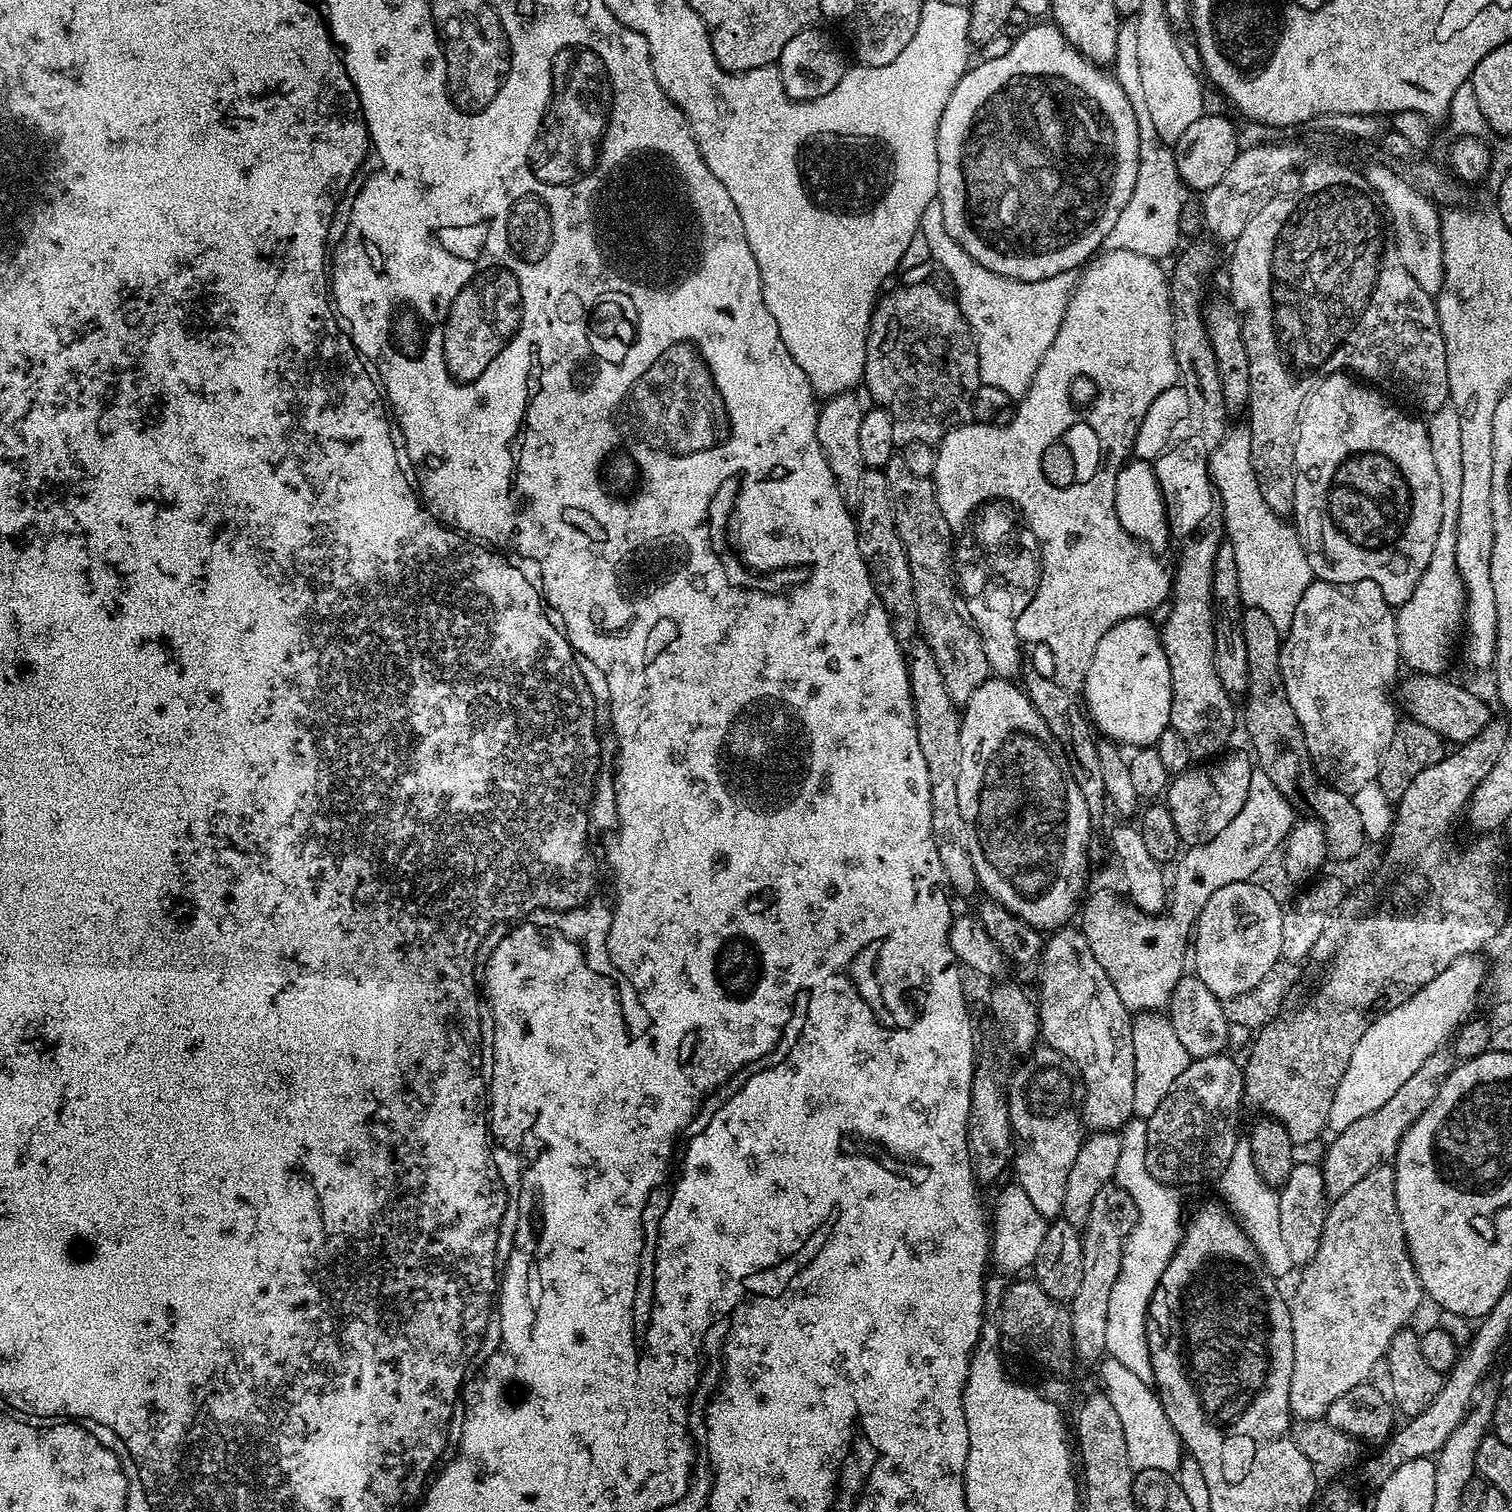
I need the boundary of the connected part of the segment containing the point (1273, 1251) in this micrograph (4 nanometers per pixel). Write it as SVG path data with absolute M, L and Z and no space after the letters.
M1237 1139L1234 1154L1226 1166L1226 1170L1218 1181L1219 1199L1223 1201L1229 1212L1240 1221L1244 1233L1252 1239L1252 1245L1258 1250L1260 1261L1273 1277L1280 1278L1283 1272L1293 1271L1294 1265L1286 1246L1282 1243L1282 1230L1278 1223L1278 1192L1258 1174L1254 1166L1254 1154L1250 1154L1247 1139Z

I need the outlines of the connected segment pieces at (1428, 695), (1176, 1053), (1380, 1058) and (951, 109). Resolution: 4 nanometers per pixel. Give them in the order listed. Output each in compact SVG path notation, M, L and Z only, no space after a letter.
M1412 674L1409 675L1409 680L1401 679L1400 684L1400 700L1398 696L1398 704L1401 709L1404 708L1409 717L1418 722L1422 722L1422 726L1430 726L1430 730L1434 730L1434 734L1438 734L1441 740L1445 742L1451 742L1453 745L1459 746L1470 742L1474 737L1481 732L1481 730L1488 725L1490 719L1490 713L1488 708L1471 692L1468 688L1463 688L1460 684L1455 684L1454 681L1444 681L1443 675L1437 674L1434 676L1425 676L1423 674Z
M1142 1012L1132 1021L1132 1037L1134 1038L1134 1106L1133 1115L1141 1120L1152 1117L1162 1098L1174 1086L1178 1074L1186 1070L1190 1057L1182 1042L1178 1042L1178 1034L1174 1034L1174 1026L1167 1015L1160 1012Z
M1473 954L1450 962L1450 966L1446 966L1446 970L1442 970L1442 974L1434 978L1434 982L1426 982L1426 986L1422 986L1422 990L1418 990L1414 998L1402 1002L1402 1006L1394 1006L1389 1012L1381 1012L1373 1020L1366 1034L1358 1038L1358 1046L1354 1046L1354 1054L1350 1054L1350 1066L1346 1066L1346 1074L1342 1074L1342 1082L1338 1082L1338 1090L1334 1094L1334 1102L1330 1106L1328 1119L1328 1128L1333 1133L1346 1130L1346 1126L1350 1126L1350 1122L1358 1122L1362 1114L1370 1114L1378 1110L1378 1106L1385 1105L1401 1089L1401 1085L1409 1081L1409 1077L1413 1076L1414 1071L1418 1070L1418 1066L1421 1066L1426 1058L1430 1058L1436 1051L1445 1047L1449 1037L1461 1024L1465 1023L1469 1015L1467 1012L1471 1010L1480 987L1483 984L1485 987L1486 972L1484 976L1482 957L1483 955Z
M1036 22L1033 24L1036 25L1033 28L1026 29L1001 56L996 56L993 60L984 60L977 68L976 65L969 67L968 71L964 73L964 77L958 82L958 86L954 86L954 94L950 94L950 102L946 102L946 110L942 110L942 118L938 122L938 138L936 139L936 149L938 150L938 198L942 202L942 222L946 222L946 230L950 234L950 238L954 238L954 242L958 242L958 246L962 246L962 250L966 250L966 254L970 254L970 258L974 258L974 262L986 266L986 270L990 270L999 276L1014 278L1022 282L1038 282L1042 278L1054 278L1054 274L1076 272L1081 266L1087 265L1104 248L1106 234L1110 234L1110 230L1114 227L1114 222L1118 222L1118 214L1122 214L1122 210L1126 210L1126 202L1130 202L1130 194L1134 194L1134 182L1138 182L1138 166L1140 165L1140 159L1138 158L1138 122L1134 119L1134 106L1130 106L1130 98L1122 90L1122 86L1116 80L1115 75L1108 73L1107 76L1104 73L1107 71L1103 67L1087 60L1056 29L1055 24L1051 22Z

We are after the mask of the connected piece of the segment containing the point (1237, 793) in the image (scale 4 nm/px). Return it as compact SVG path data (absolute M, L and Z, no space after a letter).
M1227 756L1197 763L1171 777L1166 789L1166 803L1181 845L1195 846L1218 838L1218 834L1234 822L1238 810L1242 810L1246 794L1250 794L1250 774L1254 764L1249 757L1247 760L1244 756Z

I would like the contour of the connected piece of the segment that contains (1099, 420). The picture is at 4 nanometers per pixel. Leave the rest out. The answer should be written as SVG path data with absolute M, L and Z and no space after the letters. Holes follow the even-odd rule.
M1104 250L1099 253L1079 273L1076 287L1072 289L1072 296L1066 306L1066 314L1062 318L1062 326L1058 326L1058 334L1046 350L1038 370L1034 374L1032 384L1025 396L1019 397L1016 413L1009 424L1001 422L969 422L959 424L957 428L951 428L940 443L935 445L936 461L932 464L930 479L936 488L936 501L942 510L942 518L946 518L949 528L959 530L962 521L970 514L970 510L976 508L976 500L983 502L984 496L1012 496L1012 500L1020 500L1024 504L1024 512L1032 516L1032 528L1036 528L1036 536L1044 540L1044 560L1048 560L1048 576L1044 576L1044 588L1040 588L1040 596L1036 596L1036 604L1024 612L1023 620L1020 620L1020 628L1017 634L1025 645L1041 644L1048 648L1052 655L1052 664L1056 669L1050 672L1053 680L1062 690L1073 694L1083 693L1086 674L1090 670L1090 662L1094 658L1094 650L1098 650L1098 642L1102 642L1102 634L1118 622L1122 622L1131 616L1148 616L1152 611L1163 605L1169 599L1172 591L1172 576L1164 569L1164 564L1159 560L1160 556L1155 551L1149 550L1144 544L1137 541L1127 533L1119 524L1115 514L1115 479L1119 476L1119 470L1135 446L1135 436L1142 426L1143 416L1149 410L1151 403L1168 387L1175 385L1178 380L1175 364L1174 346L1172 345L1172 308L1171 294L1169 292L1169 277L1159 263L1142 254L1134 254L1130 250ZM1080 376L1080 392L1072 388L1076 379Z

